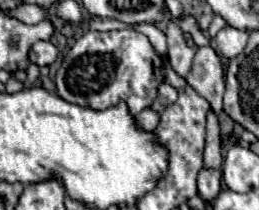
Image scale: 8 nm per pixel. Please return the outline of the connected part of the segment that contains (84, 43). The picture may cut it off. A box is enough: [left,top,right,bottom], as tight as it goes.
[55,29,163,115]

